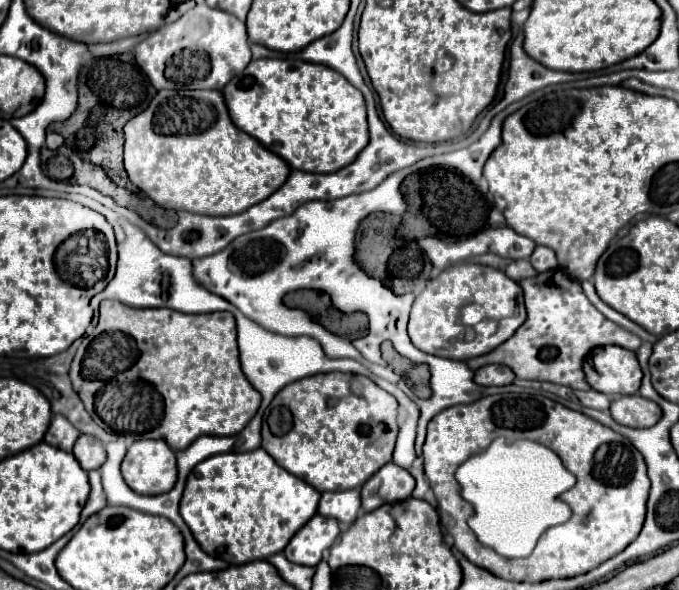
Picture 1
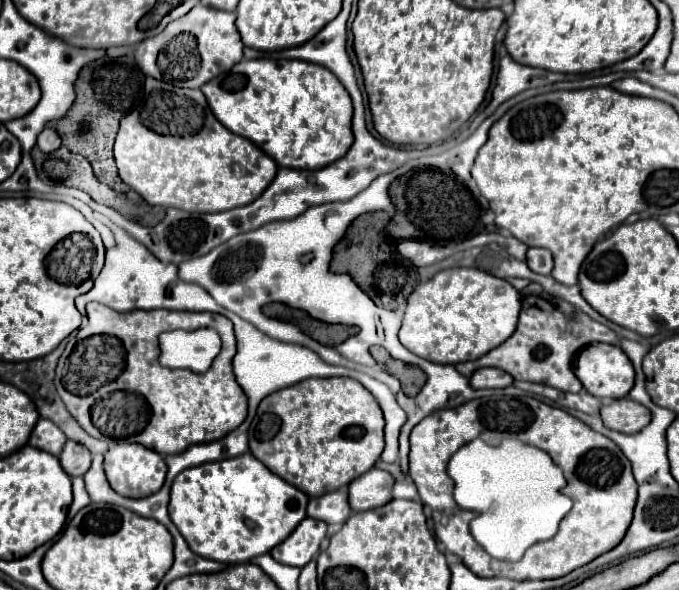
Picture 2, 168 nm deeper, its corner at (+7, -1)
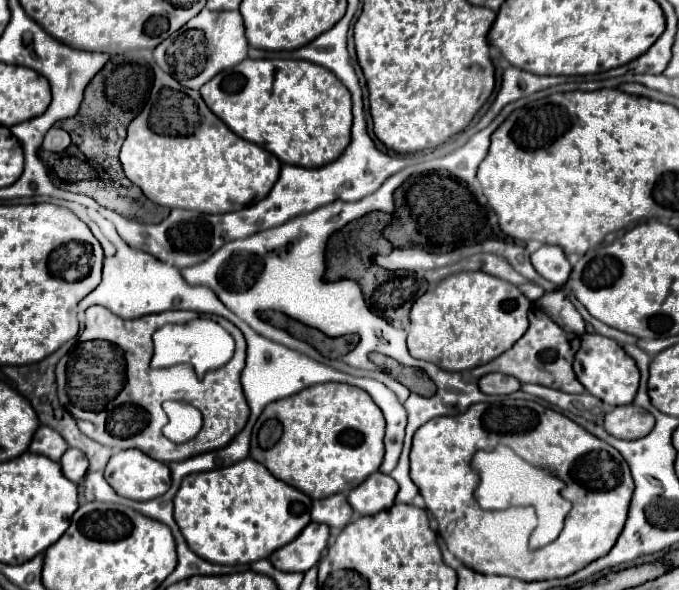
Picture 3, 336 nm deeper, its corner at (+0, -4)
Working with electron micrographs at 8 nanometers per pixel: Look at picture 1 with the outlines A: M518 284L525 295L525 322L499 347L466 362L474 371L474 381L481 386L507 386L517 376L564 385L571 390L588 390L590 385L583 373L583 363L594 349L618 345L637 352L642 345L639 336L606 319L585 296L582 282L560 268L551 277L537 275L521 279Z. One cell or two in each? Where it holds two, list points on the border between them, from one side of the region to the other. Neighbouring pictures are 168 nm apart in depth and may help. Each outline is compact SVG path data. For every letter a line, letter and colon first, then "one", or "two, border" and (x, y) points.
A: two, border (474, 372), (484, 364), (497, 363), (508, 366), (516, 375)

